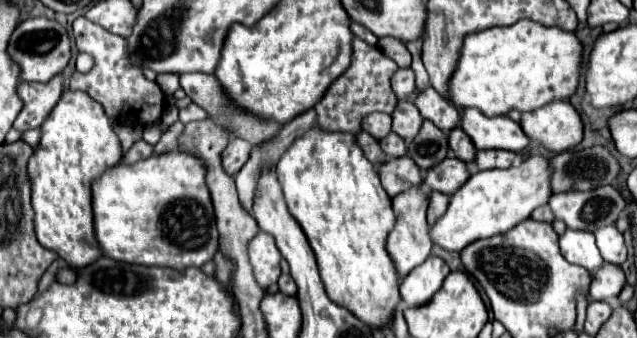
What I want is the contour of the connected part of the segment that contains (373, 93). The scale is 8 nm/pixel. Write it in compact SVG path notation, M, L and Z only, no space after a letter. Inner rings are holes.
M355 36L353 38L351 66L345 70L345 74L341 74L327 88L327 92L315 106L321 126L325 126L325 130L341 130L341 132L359 134L361 122L365 116L369 116L373 112L393 114L393 110L397 106L397 98L391 90L389 80L397 72L397 68L399 66L389 56L385 56L377 46L371 46Z

